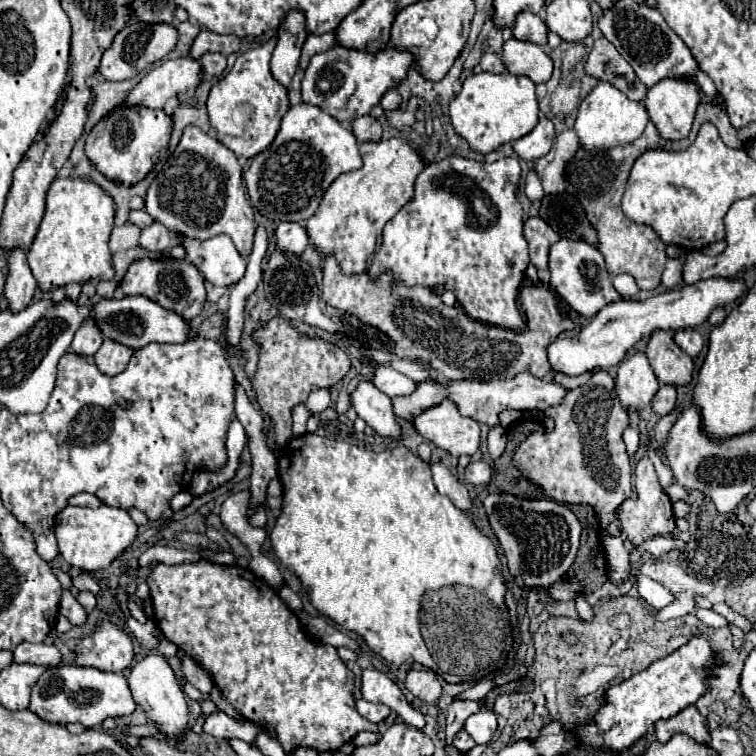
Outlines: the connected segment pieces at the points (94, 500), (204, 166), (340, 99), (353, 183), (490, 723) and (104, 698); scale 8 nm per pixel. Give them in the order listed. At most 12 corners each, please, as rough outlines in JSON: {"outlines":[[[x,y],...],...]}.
{"outlines":[[[77,493],[69,505],[99,507],[99,497]],[[195,125],[153,179],[145,211],[193,239],[255,235],[243,169]],[[335,45],[311,57],[303,101],[341,123],[367,115],[413,55]],[[401,137],[361,143],[305,221],[345,275],[367,271],[383,225],[425,167]],[[481,709],[465,721],[475,743],[489,743],[497,717]],[[59,665],[33,685],[29,711],[95,727],[137,705],[123,673]]]}

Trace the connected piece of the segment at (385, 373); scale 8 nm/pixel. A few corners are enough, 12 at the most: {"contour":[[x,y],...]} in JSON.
{"contour":[[375,367],[371,381],[385,395],[411,395],[417,383]]}

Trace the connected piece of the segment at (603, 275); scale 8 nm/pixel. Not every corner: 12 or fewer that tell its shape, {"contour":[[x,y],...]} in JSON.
{"contour":[[559,239],[549,251],[551,287],[581,317],[623,297],[603,255]]}

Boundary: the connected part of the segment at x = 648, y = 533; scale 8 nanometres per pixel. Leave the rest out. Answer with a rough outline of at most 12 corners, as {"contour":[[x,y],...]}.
{"contour":[[649,457],[635,467],[637,499],[615,511],[633,547],[675,531],[671,499]]}

